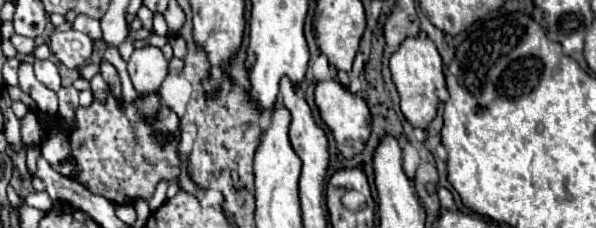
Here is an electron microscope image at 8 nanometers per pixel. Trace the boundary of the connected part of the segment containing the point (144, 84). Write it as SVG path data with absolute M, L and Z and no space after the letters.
M153 46L135 50L131 60L127 62L127 68L139 96L159 92L161 82L167 76L167 60L163 58L161 50Z

